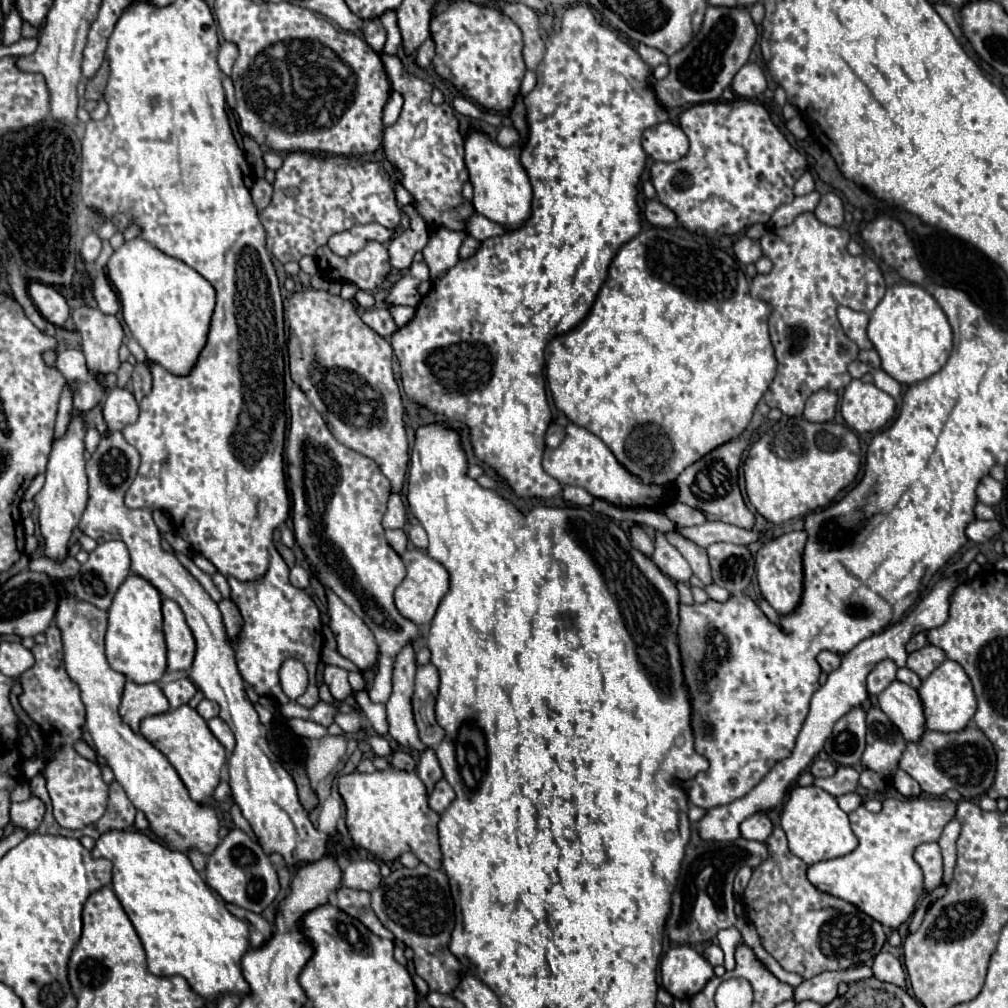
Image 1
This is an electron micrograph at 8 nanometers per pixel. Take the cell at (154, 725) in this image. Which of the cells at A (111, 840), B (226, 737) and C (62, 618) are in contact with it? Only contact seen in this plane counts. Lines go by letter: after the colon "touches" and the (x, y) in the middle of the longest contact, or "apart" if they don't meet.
A: apart
B: touches (216, 739)
C: touches (172, 767)

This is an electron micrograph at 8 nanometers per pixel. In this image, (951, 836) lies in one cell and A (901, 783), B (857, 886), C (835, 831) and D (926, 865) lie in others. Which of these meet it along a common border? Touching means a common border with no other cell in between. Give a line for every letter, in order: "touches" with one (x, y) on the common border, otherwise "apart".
A: apart
B: touches (944, 828)
C: apart
D: touches (942, 861)

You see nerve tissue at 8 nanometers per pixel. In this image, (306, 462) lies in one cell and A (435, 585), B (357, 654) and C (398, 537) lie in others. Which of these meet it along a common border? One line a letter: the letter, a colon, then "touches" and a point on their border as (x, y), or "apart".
A: touches (394, 592)
B: touches (358, 617)
C: touches (390, 545)

